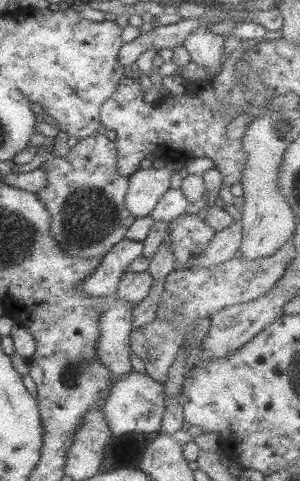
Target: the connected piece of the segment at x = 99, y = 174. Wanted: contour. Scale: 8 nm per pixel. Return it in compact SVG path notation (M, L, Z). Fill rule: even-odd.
M94 132L78 139L64 156L54 156L39 165L46 173L46 184L37 199L50 213L50 235L72 257L96 259L126 235L135 217L124 205L128 180L116 170L116 146L104 134Z

